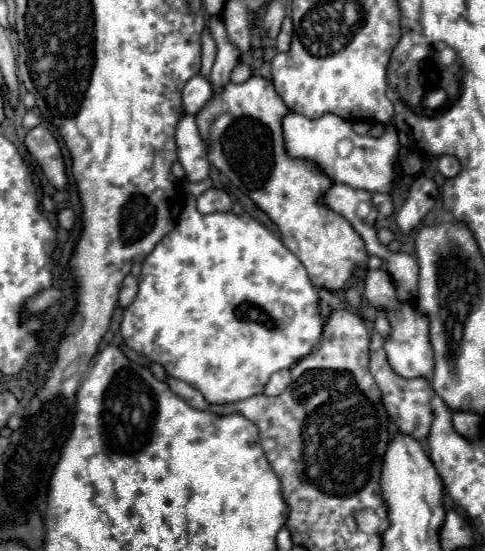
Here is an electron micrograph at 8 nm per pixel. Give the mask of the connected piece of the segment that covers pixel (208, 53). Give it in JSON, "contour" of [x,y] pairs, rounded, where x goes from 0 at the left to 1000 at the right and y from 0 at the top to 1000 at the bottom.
{"contour":[[[423,51],[419,56],[419,120],[414,120],[414,138],[435,138],[443,98],[447,98],[443,73],[431,65],[431,56]]]}

